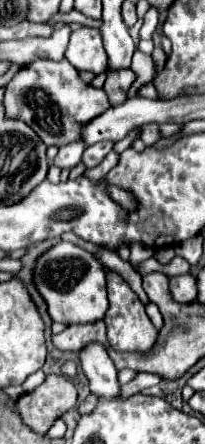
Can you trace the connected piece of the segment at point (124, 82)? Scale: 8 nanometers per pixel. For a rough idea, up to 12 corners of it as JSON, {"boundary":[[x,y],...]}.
{"boundary":[[108,69],[104,91],[112,105],[124,103],[132,69]]}

